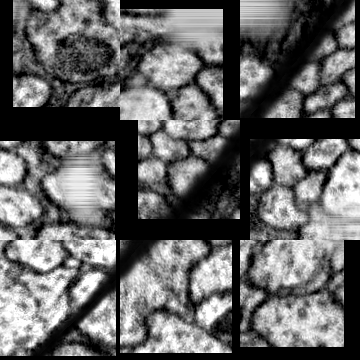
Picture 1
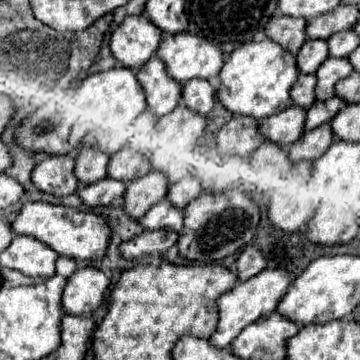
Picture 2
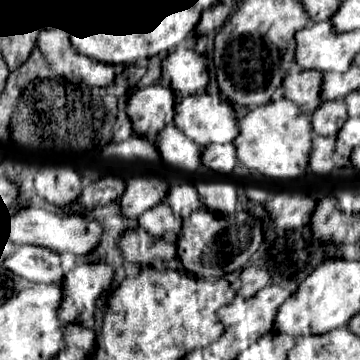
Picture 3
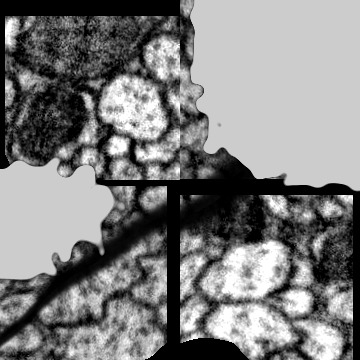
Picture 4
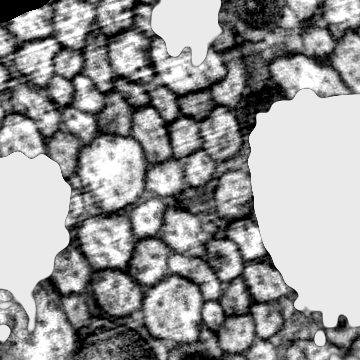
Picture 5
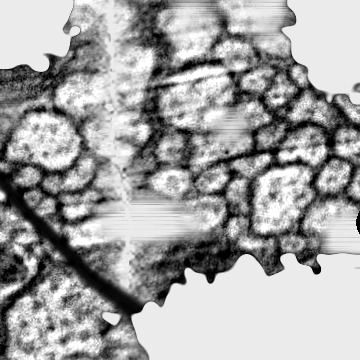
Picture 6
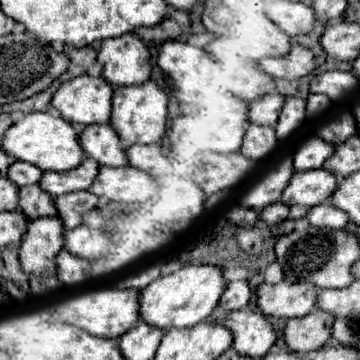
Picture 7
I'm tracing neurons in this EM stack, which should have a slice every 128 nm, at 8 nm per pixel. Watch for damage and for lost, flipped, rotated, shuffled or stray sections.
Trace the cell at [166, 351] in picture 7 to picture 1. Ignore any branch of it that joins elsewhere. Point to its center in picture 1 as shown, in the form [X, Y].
[312, 327]

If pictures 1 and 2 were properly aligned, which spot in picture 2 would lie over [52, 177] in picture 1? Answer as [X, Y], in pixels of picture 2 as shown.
[52, 157]

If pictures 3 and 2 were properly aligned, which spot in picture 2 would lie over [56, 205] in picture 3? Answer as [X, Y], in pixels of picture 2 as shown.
[42, 205]

